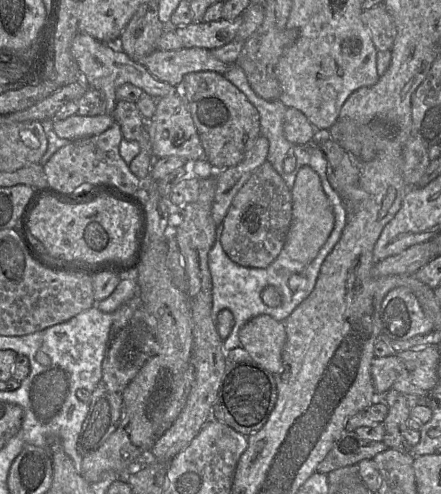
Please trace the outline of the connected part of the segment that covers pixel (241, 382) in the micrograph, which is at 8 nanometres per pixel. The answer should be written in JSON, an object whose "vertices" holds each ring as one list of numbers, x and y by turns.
{"vertices":[[253,359,227,362,222,385,212,407,212,417,247,437,265,425,276,401,277,387,274,374]]}

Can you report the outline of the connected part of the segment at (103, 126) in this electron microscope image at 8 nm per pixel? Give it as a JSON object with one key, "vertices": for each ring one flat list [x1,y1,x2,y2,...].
{"vertices":[[77,113,64,120,52,119,57,136,70,141,101,134,114,122,112,114,82,116]]}

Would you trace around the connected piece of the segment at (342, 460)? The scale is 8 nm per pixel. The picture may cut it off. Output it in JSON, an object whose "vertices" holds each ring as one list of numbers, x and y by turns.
{"vertices":[[345,430,319,463,316,472,328,474,341,467,357,465,362,460,373,459,386,449,388,447,383,441,363,440,354,431]]}

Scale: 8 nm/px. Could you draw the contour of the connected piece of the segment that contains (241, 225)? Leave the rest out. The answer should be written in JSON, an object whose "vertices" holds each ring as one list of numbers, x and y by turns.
{"vertices":[[267,160,238,191,223,221,221,244,235,263,267,268,278,257,292,222,292,190]]}

